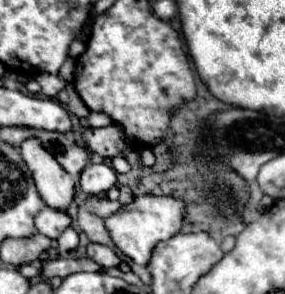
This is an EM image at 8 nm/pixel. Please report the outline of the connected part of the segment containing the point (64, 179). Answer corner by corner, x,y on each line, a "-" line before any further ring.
37,140
23,142
19,152
33,174
35,186
43,202
49,208
65,212
75,196
75,180
57,164
57,160

